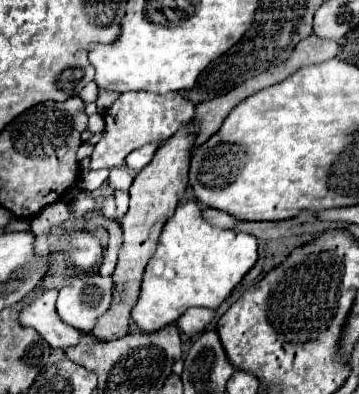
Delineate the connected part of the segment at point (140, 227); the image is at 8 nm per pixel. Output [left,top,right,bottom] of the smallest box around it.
[90,126,194,342]

